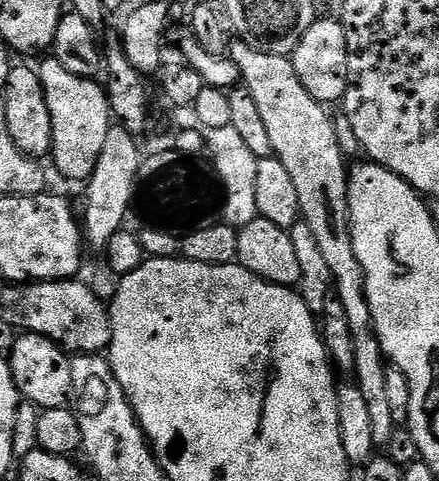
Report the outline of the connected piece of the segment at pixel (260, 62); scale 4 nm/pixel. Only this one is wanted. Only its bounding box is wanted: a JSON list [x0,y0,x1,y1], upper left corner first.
[228,41,396,449]

